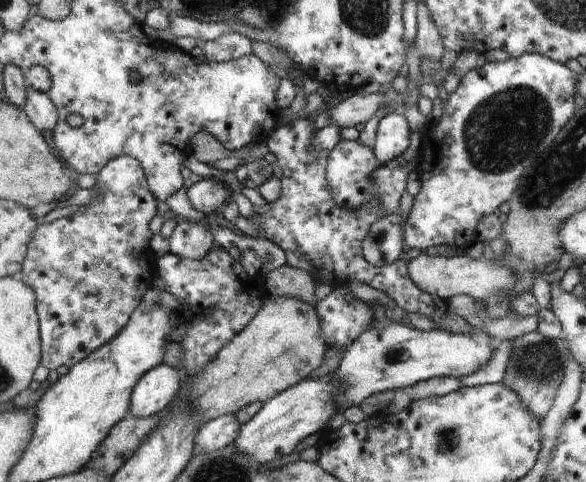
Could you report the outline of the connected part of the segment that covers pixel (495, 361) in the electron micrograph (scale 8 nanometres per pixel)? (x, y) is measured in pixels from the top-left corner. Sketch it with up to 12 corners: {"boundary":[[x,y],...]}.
{"boundary":[[510,343],[492,350],[478,371],[459,377],[472,387],[501,383]]}

